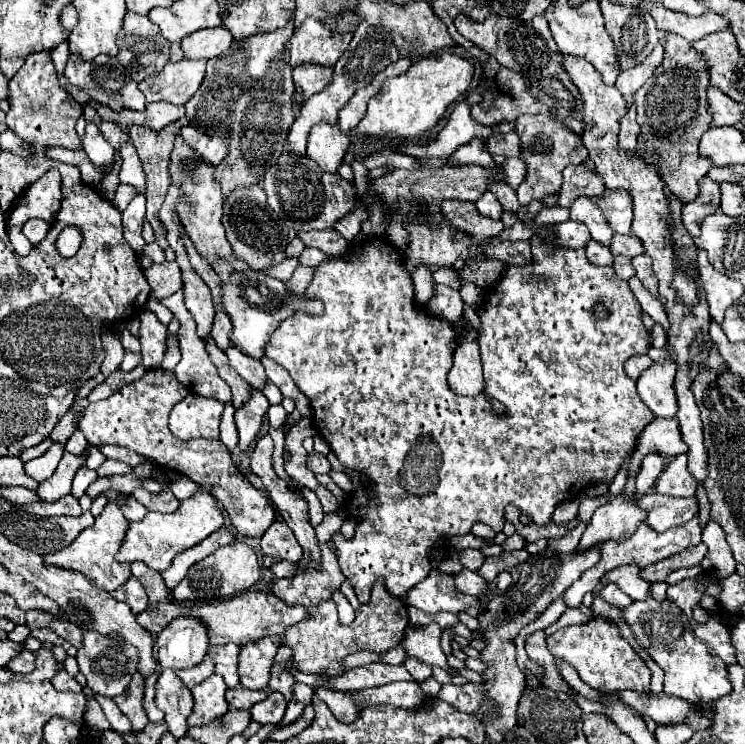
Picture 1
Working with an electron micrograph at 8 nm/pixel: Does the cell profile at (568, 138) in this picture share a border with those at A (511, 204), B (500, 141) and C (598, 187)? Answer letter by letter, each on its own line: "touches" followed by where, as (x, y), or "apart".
A: touches (517, 197)
B: touches (519, 142)
C: touches (562, 174)

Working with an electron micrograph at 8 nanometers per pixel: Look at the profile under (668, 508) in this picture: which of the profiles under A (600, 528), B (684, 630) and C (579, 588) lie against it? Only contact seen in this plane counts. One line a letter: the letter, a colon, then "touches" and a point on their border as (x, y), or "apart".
A: touches (641, 509)
B: apart
C: touches (669, 527)

